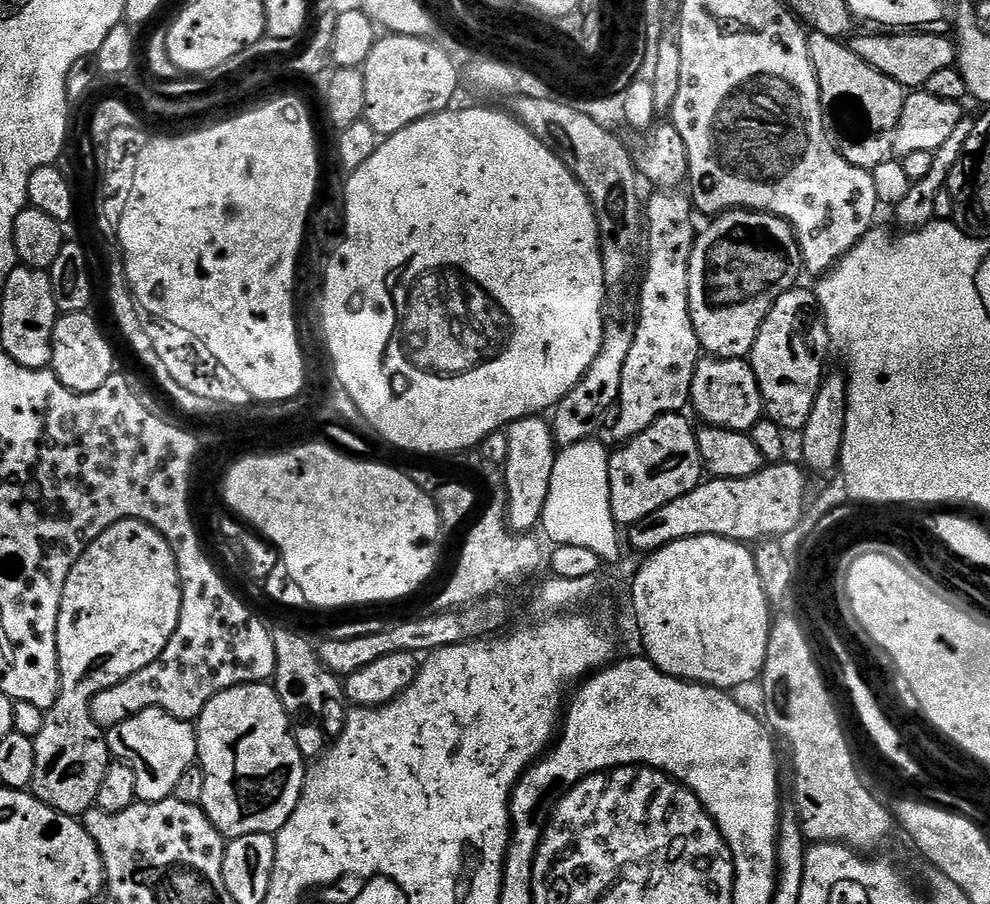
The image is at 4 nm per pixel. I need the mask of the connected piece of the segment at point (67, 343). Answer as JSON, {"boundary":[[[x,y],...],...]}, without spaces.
{"boundary":[[[91,311],[66,312],[57,319],[52,335],[51,371],[55,372],[58,382],[72,392],[90,394],[98,390],[117,371],[116,356],[112,344],[104,337],[98,321]]]}

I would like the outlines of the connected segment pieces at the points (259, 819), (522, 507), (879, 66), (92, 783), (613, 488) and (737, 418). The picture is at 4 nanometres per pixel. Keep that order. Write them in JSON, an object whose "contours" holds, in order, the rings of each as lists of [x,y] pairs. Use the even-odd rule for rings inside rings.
{"contours":[[[[268,682],[239,684],[230,690],[219,692],[217,696],[210,698],[210,702],[206,702],[194,727],[198,766],[204,775],[199,805],[218,831],[228,840],[237,840],[246,834],[275,834],[282,826],[286,826],[304,789],[306,757],[294,742],[288,715],[275,687]]],[[[543,415],[524,416],[521,420],[515,420],[507,429],[509,438],[509,450],[502,465],[504,489],[508,495],[506,519],[509,528],[514,532],[528,534],[533,531],[532,527],[541,523],[546,506],[546,498],[550,494],[550,474],[554,474],[554,462],[558,455],[558,445],[552,436],[551,423]]],[[[908,30],[903,34],[880,34],[884,36],[853,35],[850,47],[854,54],[858,54],[858,58],[862,58],[862,62],[886,74],[886,78],[898,82],[906,90],[920,90],[938,70],[946,70],[957,63],[955,43],[949,37],[947,40],[932,32],[935,31]]],[[[144,520],[118,521],[74,562],[62,590],[56,627],[60,687],[55,689],[52,707],[44,713],[42,730],[38,730],[32,740],[34,774],[30,791],[43,804],[77,818],[83,817],[95,805],[102,778],[106,778],[110,753],[105,729],[91,716],[92,700],[107,688],[143,673],[144,668],[166,650],[174,630],[178,630],[181,610],[180,567],[170,550],[170,542]]],[[[673,414],[663,416],[653,422],[642,434],[632,440],[621,443],[617,452],[613,451],[608,458],[610,466],[610,510],[614,514],[617,525],[631,526],[646,514],[654,514],[658,506],[666,506],[666,502],[674,502],[674,498],[682,498],[690,490],[702,483],[702,465],[700,451],[696,441],[697,429],[687,420],[687,415]]],[[[705,355],[694,370],[690,408],[704,419],[705,425],[751,433],[752,427],[765,415],[764,399],[752,365],[747,359]]]]}

